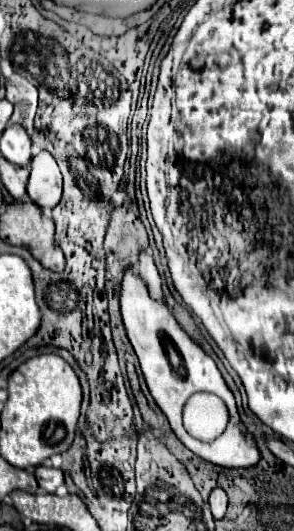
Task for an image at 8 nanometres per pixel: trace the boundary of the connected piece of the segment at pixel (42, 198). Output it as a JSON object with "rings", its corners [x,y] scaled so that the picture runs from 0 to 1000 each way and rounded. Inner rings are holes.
{"rings":[[[167,286],[112,294],[92,365],[146,395],[173,395],[207,377],[207,324]]]}

